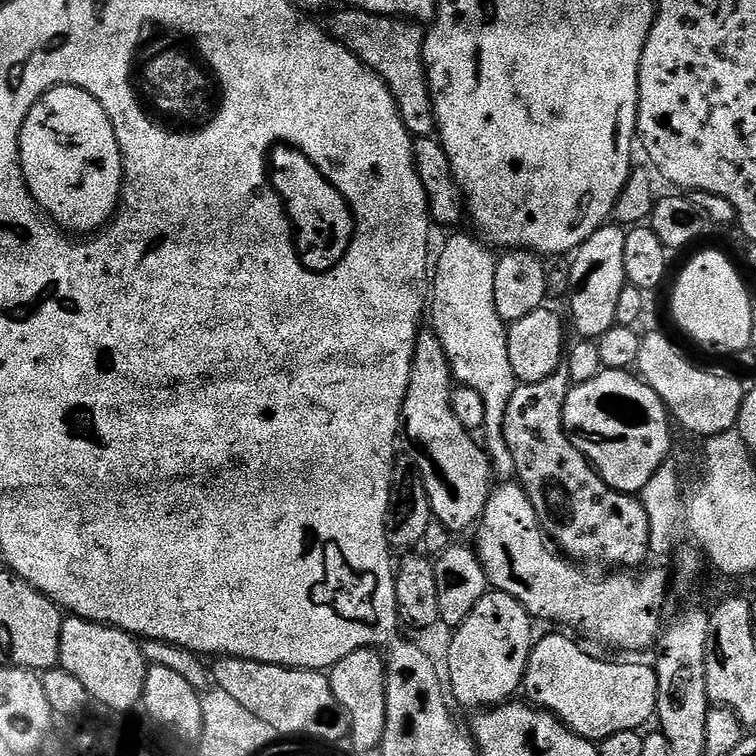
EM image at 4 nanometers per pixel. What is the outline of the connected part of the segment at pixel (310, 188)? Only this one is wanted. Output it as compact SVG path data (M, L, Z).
M277 144L268 154L268 171L272 189L278 193L284 208L288 211L288 219L292 222L292 231L296 237L296 251L300 254L300 262L314 272L330 272L348 255L352 239L356 233L356 219L352 216L352 208L348 199L338 191L310 162L302 150L293 148L291 144Z

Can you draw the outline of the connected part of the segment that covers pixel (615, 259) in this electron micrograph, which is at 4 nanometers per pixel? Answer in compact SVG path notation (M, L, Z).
M607 224L595 231L578 248L573 255L570 268L570 314L573 317L574 328L581 339L599 339L606 330L616 323L619 295L627 284L625 278L625 238L627 233L623 227Z

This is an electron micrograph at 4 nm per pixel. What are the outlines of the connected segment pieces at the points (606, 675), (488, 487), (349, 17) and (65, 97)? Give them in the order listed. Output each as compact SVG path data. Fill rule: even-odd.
M552 632L535 641L525 666L523 691L528 691L527 699L533 705L543 708L568 725L573 732L585 740L599 742L610 734L618 734L618 730L643 729L643 724L656 714L656 695L658 694L658 678L656 669L648 664L623 664L620 660L599 660L580 649L576 640L563 636L560 632Z
M431 330L421 331L414 346L414 358L410 370L410 386L406 390L404 405L400 411L402 432L414 447L420 451L420 457L414 460L420 477L424 479L426 494L430 498L433 517L441 520L448 528L456 532L464 532L475 529L480 523L480 515L486 510L486 502L490 498L494 487L494 465L485 449L476 445L473 433L462 422L458 422L458 414L452 409L452 367L446 358L446 350L442 348L442 342Z
M341 8L341 12L334 13L326 25L332 39L346 45L369 70L377 72L384 79L398 106L402 122L413 137L433 135L436 132L436 111L424 69L425 29L411 20L376 16L373 12L363 12L360 8Z
M61 84L58 88L51 88L30 110L26 122L20 131L20 165L24 171L24 177L28 183L30 194L36 199L36 206L47 212L51 219L55 220L61 228L72 234L95 234L111 221L118 211L118 205L122 199L124 186L124 155L120 152L118 138L114 134L114 126L106 114L106 110L96 101L85 88L75 88L69 84Z

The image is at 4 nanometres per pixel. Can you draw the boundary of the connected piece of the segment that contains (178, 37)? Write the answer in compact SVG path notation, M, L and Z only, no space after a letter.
M165 23L150 26L135 39L131 51L136 66L127 75L136 92L136 108L144 112L144 120L152 128L160 128L167 135L197 136L216 125L221 113L225 113L228 80L205 56L205 49L190 33Z

